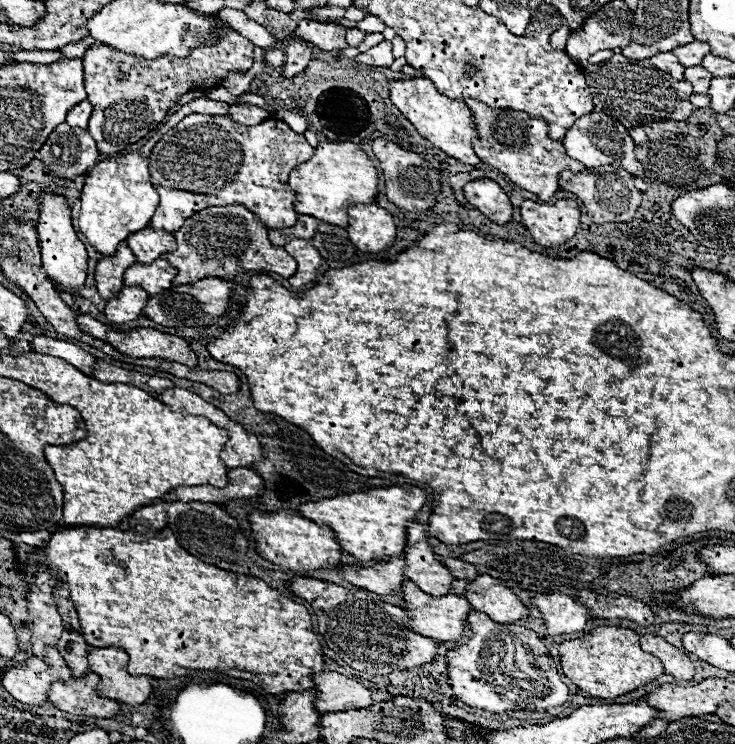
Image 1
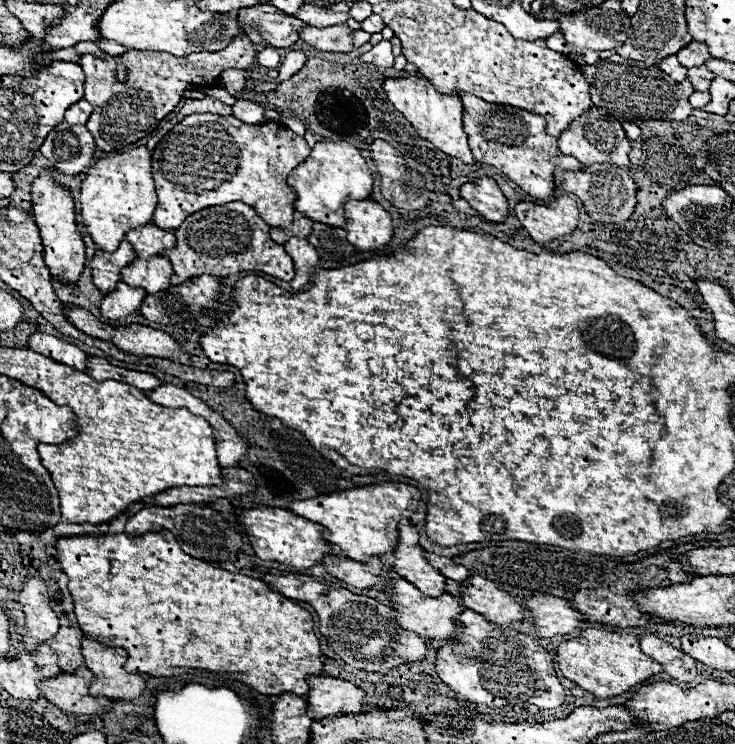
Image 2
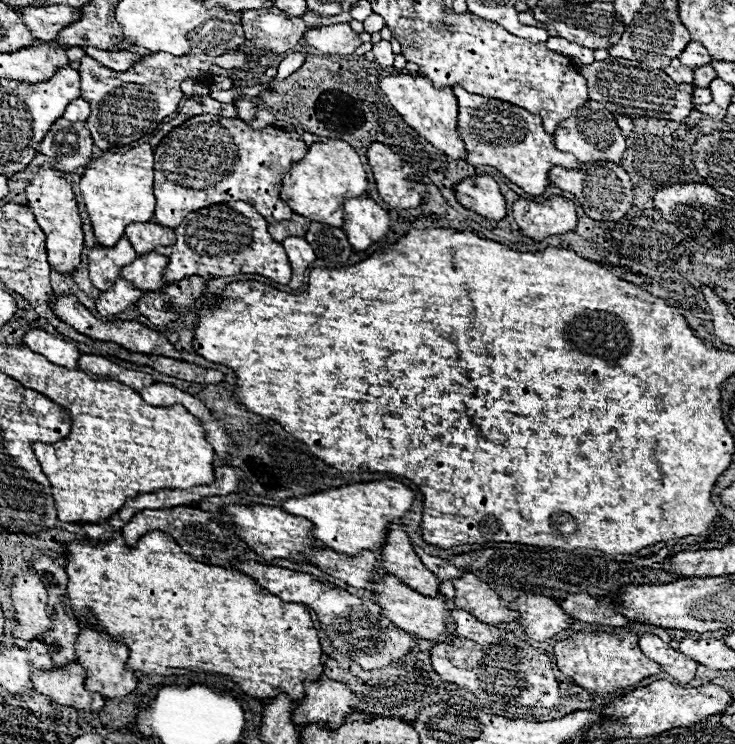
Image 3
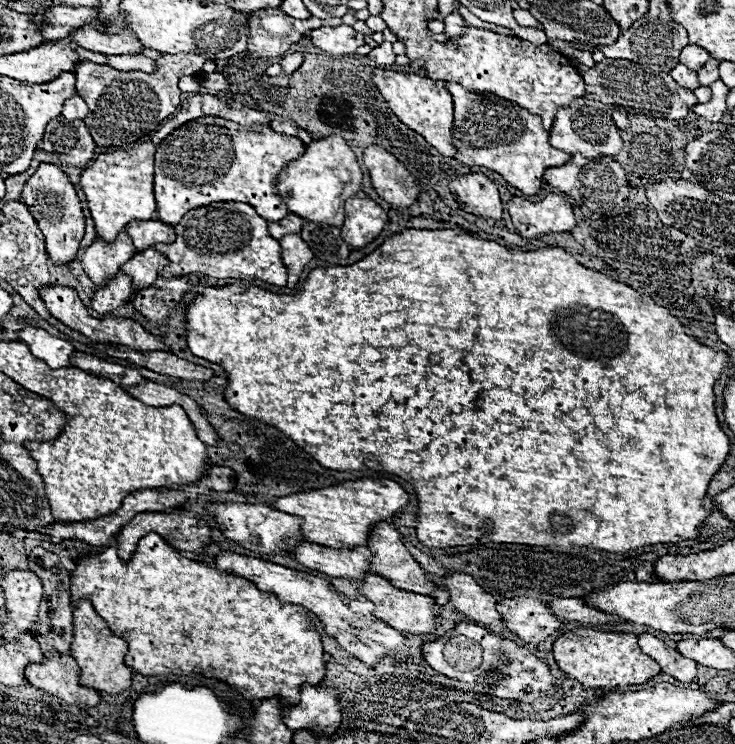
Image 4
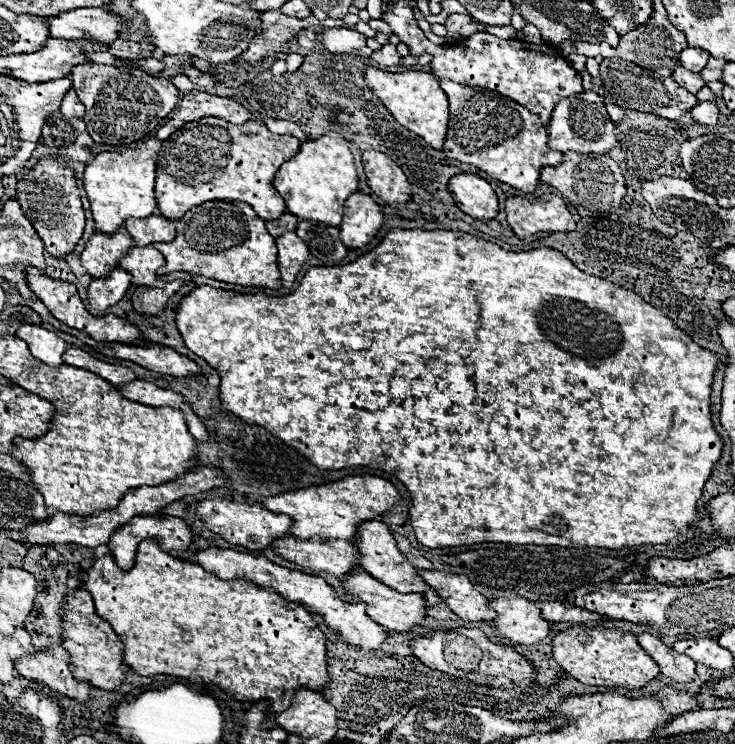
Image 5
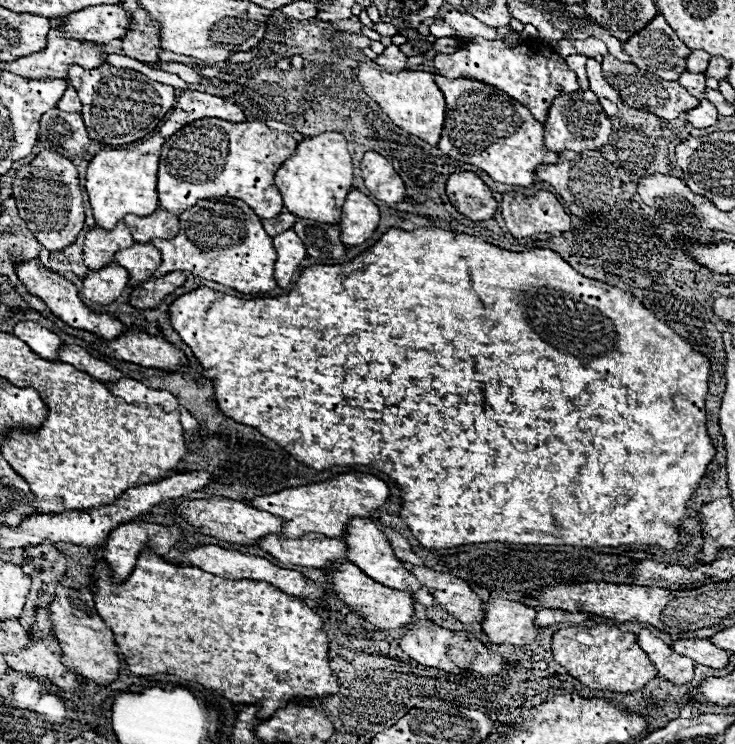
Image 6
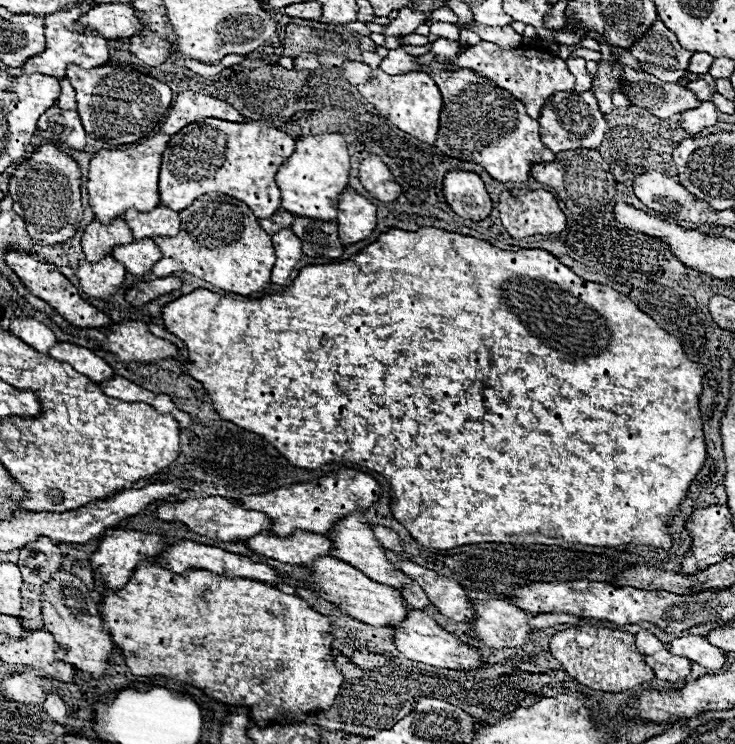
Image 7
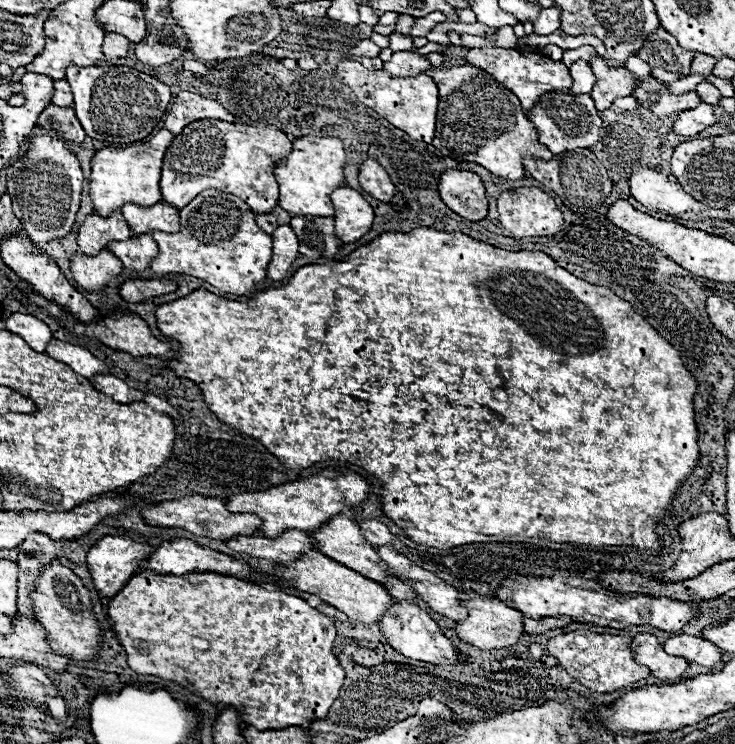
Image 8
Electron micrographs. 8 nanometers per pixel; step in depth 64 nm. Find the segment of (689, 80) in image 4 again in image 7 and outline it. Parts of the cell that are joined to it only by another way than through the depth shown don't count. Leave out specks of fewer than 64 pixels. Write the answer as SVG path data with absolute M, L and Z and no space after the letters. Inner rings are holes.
M702 78L692 80L692 82L688 82L686 86L696 94L696 98L698 98L698 100L710 100L710 96L714 94L714 88L710 88Z

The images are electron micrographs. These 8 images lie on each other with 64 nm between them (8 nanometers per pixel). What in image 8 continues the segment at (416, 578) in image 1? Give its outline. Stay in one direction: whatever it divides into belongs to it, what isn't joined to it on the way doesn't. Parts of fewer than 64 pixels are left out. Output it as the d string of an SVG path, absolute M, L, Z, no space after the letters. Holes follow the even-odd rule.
M344 514L336 516L336 518L332 518L328 524L324 524L320 530L310 532L310 536L314 538L316 548L318 548L324 556L328 556L328 558L332 558L332 560L336 560L336 562L340 562L340 564L344 564L344 566L348 566L348 568L360 572L362 576L366 576L366 578L370 578L370 580L376 580L376 582L382 582L382 580L386 580L386 578L394 578L394 576L388 572L388 566L384 566L384 562L380 560L380 556L378 556L378 552L374 550L374 546L364 540L364 534L360 532L360 526L358 526L350 516L344 516Z

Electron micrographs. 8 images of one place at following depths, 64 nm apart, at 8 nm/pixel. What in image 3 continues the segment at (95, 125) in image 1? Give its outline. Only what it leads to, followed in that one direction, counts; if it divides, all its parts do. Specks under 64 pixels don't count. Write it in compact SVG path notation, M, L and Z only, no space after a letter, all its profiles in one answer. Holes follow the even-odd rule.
M240 46L222 56L208 56L208 54L172 56L164 52L152 52L148 56L140 56L134 62L134 66L122 74L118 74L108 66L102 66L98 60L90 56L84 56L78 68L82 76L80 88L82 88L82 98L88 100L92 106L92 114L86 120L86 128L92 132L94 144L102 150L110 150L152 134L166 116L176 112L182 100L180 84L186 78L198 82L210 82L214 76L210 72L212 66L226 70L242 68L248 60L246 48L250 46Z

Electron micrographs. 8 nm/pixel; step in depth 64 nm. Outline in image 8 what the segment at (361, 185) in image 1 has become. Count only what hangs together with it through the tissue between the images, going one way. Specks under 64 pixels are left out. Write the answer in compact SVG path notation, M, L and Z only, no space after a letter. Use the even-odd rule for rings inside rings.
M302 136L294 140L294 148L288 156L279 160L274 175L280 184L278 206L290 212L292 216L320 216L330 218L332 192L344 184L344 164L346 152L340 138L334 136Z

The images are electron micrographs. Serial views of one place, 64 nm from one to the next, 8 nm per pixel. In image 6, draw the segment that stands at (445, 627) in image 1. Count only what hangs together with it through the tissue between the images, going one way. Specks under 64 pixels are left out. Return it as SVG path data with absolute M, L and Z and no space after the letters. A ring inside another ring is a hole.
M352 562L340 564L336 570L326 570L326 574L332 578L332 592L350 608L358 610L368 622L372 622L376 628L380 630L402 630L410 624L410 620L414 618L416 610L416 602L410 596L410 592L400 592L400 590L392 590L386 588L382 584L378 584L376 580L368 578L358 566L354 566Z

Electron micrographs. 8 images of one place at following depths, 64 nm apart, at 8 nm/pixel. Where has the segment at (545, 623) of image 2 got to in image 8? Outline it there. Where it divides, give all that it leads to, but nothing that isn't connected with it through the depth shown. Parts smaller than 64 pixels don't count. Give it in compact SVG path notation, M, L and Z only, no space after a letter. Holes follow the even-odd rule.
M476 598L476 600L466 600L464 602L468 610L468 618L462 620L456 626L456 634L460 640L480 648L480 650L494 650L494 648L508 648L520 640L524 634L524 624L522 624L522 612L506 606L502 600L496 598Z

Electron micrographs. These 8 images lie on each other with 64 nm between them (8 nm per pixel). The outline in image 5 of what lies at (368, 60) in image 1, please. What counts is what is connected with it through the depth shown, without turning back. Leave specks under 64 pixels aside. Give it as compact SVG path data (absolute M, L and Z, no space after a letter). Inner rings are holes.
M386 44L386 46L382 46L380 50L372 52L370 58L376 60L378 64L384 64L384 66L398 66L398 64L400 64L400 56L398 56L394 44Z

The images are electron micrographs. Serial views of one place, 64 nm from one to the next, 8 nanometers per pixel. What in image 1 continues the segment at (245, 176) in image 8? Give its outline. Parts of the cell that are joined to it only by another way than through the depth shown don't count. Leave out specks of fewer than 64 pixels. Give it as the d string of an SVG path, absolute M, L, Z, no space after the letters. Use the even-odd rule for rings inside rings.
M190 114L178 122L170 132L162 136L160 142L152 148L150 154L150 174L152 184L160 194L160 204L156 214L150 220L154 230L164 230L174 234L180 224L194 212L200 212L208 206L232 206L242 204L264 222L266 228L290 228L296 224L296 212L292 208L294 194L288 186L288 174L300 164L314 156L314 148L308 144L304 134L296 134L290 126L278 118L264 120L258 126L240 126L228 120L226 116L210 114Z

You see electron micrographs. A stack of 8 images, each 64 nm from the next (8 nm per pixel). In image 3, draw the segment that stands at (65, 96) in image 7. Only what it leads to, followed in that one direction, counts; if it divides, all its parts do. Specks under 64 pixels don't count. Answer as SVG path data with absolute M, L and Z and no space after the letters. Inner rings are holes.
M82 98L72 100L72 104L68 104L68 108L64 112L64 118L70 122L86 122L88 116L90 116L90 104Z

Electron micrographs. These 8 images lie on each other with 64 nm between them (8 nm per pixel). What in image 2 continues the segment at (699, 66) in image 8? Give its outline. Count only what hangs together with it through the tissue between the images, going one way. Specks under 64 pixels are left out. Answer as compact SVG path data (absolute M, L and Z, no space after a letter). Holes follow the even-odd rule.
M690 42L690 44L686 44L680 52L676 52L676 56L678 56L680 64L686 66L686 68L702 66L704 60L710 58L710 54L708 54L708 46L702 44L702 42Z

